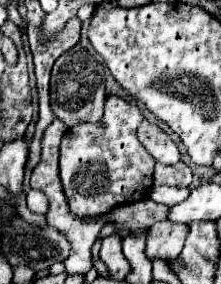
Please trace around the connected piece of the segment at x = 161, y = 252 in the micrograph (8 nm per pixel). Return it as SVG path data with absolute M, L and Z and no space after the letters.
M158 221L150 227L148 231L148 241L146 241L146 257L152 259L162 259L162 261L174 261L180 251L182 245L186 241L188 235L188 227L186 225L178 225L172 221Z

